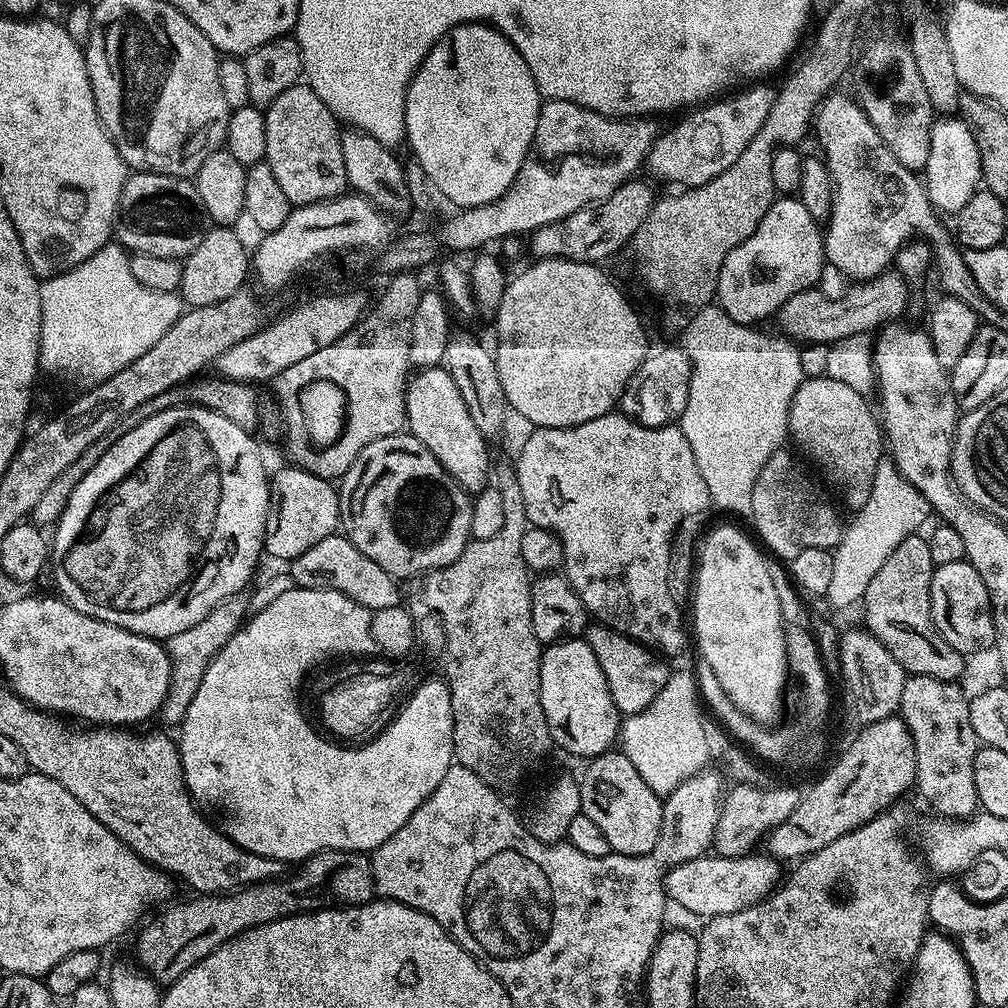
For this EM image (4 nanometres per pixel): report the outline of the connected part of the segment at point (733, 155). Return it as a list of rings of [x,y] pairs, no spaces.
[[[756,82],[741,88],[744,88],[741,92],[736,92],[725,100],[716,98],[689,111],[684,114],[689,116],[682,117],[669,132],[663,131],[657,135],[648,151],[646,168],[658,179],[680,184],[676,186],[683,186],[685,189],[702,186],[718,178],[722,170],[730,170],[730,166],[738,162],[738,154],[742,154],[742,150],[750,146],[750,138],[758,134],[762,122],[766,122],[766,114],[770,114],[770,106],[774,106],[776,101],[777,89],[771,88],[768,82]]]

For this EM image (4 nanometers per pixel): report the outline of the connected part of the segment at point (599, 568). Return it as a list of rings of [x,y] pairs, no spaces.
[[[613,410],[590,422],[582,422],[578,426],[532,430],[528,441],[520,448],[520,457],[514,460],[518,486],[522,486],[522,502],[526,502],[528,523],[537,528],[550,530],[562,542],[564,551],[562,574],[568,579],[573,590],[580,595],[580,601],[584,604],[589,617],[593,621],[618,630],[623,636],[629,636],[630,639],[645,644],[646,647],[665,657],[676,656],[684,648],[684,620],[680,617],[680,608],[672,597],[672,584],[668,581],[672,576],[672,535],[679,530],[683,520],[688,520],[691,516],[696,516],[699,512],[710,508],[710,494],[706,490],[706,481],[698,470],[698,462],[694,462],[695,453],[694,450],[690,450],[690,442],[686,442],[686,434],[682,434],[680,427],[672,424],[657,428],[642,426],[623,412]]]

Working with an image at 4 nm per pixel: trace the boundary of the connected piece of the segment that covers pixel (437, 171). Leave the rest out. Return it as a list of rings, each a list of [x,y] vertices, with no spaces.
[[[482,23],[458,24],[438,41],[430,50],[430,54],[426,54],[426,58],[420,64],[420,68],[410,82],[408,93],[406,94],[406,106],[402,109],[406,144],[412,147],[412,152],[416,155],[413,156],[415,163],[420,165],[420,169],[428,177],[429,185],[435,191],[437,188],[450,203],[457,204],[455,206],[457,209],[477,208],[502,198],[502,194],[506,194],[506,190],[514,182],[514,178],[524,164],[524,159],[528,156],[528,150],[532,146],[532,139],[538,126],[541,103],[542,97],[536,85],[536,77],[530,74],[530,66],[526,66],[522,54],[518,54],[516,47],[497,28]]]

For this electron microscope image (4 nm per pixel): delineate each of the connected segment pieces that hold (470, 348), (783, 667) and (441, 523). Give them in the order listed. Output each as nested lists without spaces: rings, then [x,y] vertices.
[[[452,330],[448,333],[442,366],[450,378],[454,378],[454,386],[458,386],[462,402],[466,402],[466,410],[470,410],[470,418],[474,418],[474,426],[478,426],[485,438],[498,435],[510,417],[510,409],[498,378],[495,355],[489,349],[487,352],[470,333]]]
[[[716,528],[700,548],[696,644],[700,647],[699,659],[714,670],[714,678],[718,678],[718,686],[722,686],[730,702],[761,726],[772,726],[780,720],[784,687],[790,681],[786,625],[767,569],[769,561],[749,536],[736,528]]]
[[[407,431],[370,442],[344,473],[338,491],[343,535],[394,577],[434,572],[468,551],[473,497]]]

